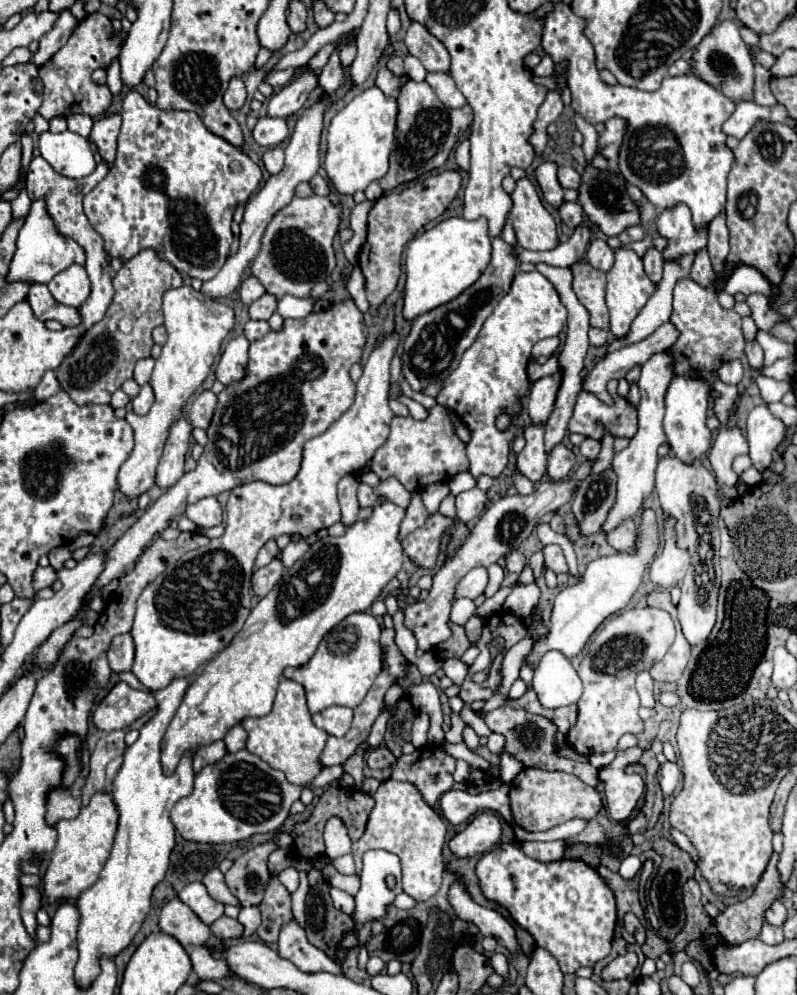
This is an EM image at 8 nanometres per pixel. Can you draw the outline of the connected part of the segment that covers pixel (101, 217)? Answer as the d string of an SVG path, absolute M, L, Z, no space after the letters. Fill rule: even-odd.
M130 90L122 106L122 130L118 152L108 176L84 196L84 214L92 228L102 236L104 248L112 258L130 260L144 248L154 248L182 274L210 280L224 266L232 244L232 214L238 204L246 204L262 180L262 170L242 150L212 134L196 112L158 110L144 96Z

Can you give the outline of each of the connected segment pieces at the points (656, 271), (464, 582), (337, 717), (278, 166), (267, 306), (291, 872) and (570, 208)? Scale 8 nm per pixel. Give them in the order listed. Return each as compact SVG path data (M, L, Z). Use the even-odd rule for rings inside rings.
M656 248L646 250L646 254L644 254L644 270L648 272L650 280L656 280L656 284L662 280L662 264L664 264L664 260L662 260L660 250L656 250Z
M472 568L458 582L454 598L470 598L470 600L474 600L476 596L480 596L484 592L486 584L488 584L488 572L486 572L486 568Z
M332 706L332 708L326 708L318 714L314 714L312 720L318 728L328 732L330 736L340 738L348 732L348 728L352 724L352 710L344 708L344 706Z
M280 146L268 148L268 150L264 152L262 162L264 162L264 168L266 168L270 174L280 172L280 170L284 168L284 150L282 150Z
M266 292L266 294L260 296L256 302L250 304L250 318L252 318L252 320L268 320L268 318L274 314L276 306L278 306L276 296L272 296L272 294Z
M290 866L290 868L286 868L286 870L282 870L280 874L278 874L278 878L280 878L280 882L286 886L286 890L292 894L296 888L298 888L298 884L300 884L300 880L298 880L298 872Z
M564 202L558 210L562 222L570 228L578 228L582 224L582 212L580 212L580 206L576 202Z

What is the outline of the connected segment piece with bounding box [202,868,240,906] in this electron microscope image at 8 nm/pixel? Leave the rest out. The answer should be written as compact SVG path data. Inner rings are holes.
M218 868L208 870L202 882L204 882L204 886L206 886L208 894L210 894L214 900L218 900L218 902L222 902L222 904L240 906L238 898L228 890L228 886L226 886L226 882L224 882L224 874L222 874Z

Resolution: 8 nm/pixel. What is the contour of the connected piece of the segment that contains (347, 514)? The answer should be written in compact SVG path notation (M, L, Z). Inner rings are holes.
M344 476L344 480L338 482L338 502L342 508L342 518L340 522L344 526L352 526L358 518L358 500L356 500L356 490L358 490L360 480L356 476Z

